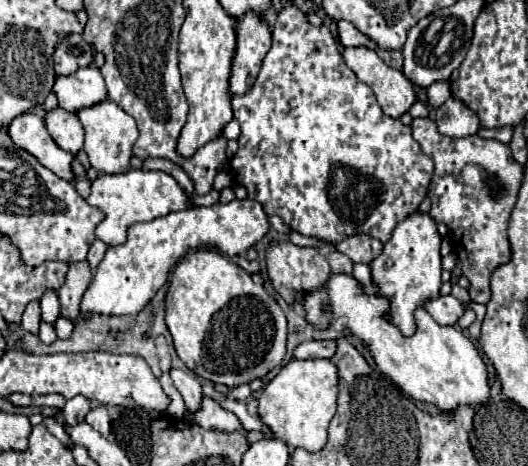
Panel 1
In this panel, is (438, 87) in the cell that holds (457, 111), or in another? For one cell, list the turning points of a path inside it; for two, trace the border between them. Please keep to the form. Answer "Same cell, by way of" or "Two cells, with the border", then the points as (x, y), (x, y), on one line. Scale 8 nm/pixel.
Two cells, with the border (433, 109), (437, 109), (439, 106), (441, 106), (441, 104), (444, 104), (452, 95)

